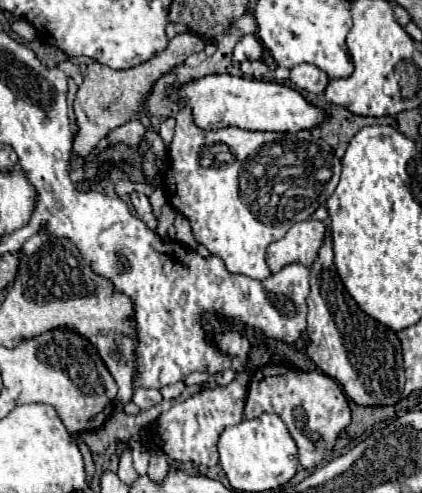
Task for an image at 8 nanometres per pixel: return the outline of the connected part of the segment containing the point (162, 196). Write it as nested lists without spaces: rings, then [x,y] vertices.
[[[158,186],[154,189],[153,193],[149,197],[150,204],[153,208],[153,212],[157,218],[160,217],[160,208],[167,202],[165,189],[163,186]]]

